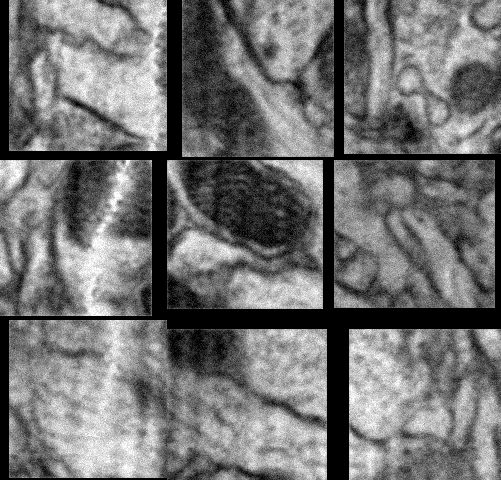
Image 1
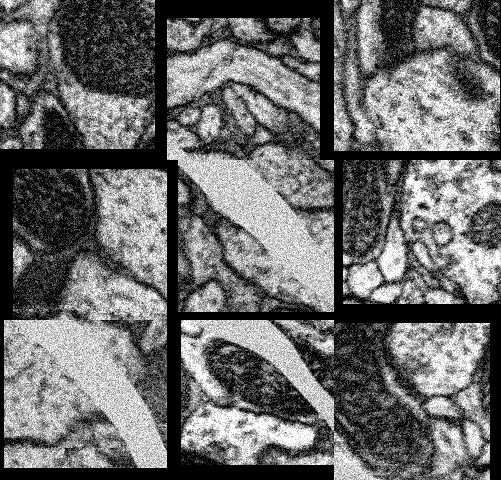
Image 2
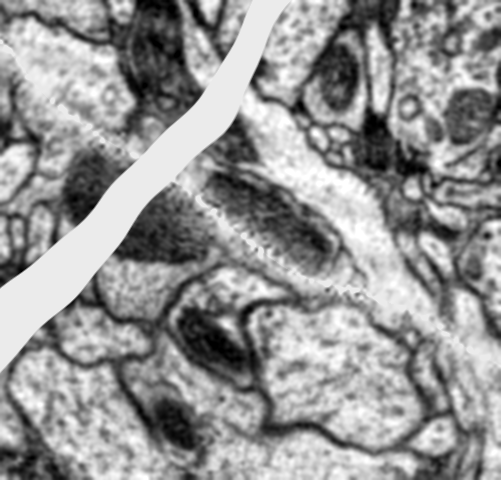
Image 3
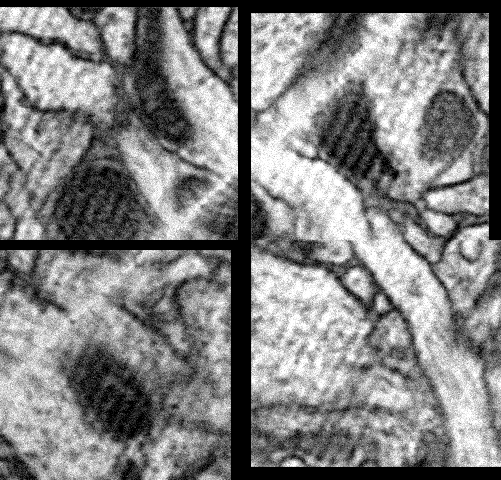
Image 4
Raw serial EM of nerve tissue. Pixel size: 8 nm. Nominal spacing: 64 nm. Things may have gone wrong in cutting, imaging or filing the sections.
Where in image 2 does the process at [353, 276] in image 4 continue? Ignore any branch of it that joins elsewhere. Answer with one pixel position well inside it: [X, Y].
[212, 120]

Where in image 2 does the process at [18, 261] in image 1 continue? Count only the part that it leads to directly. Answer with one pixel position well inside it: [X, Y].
[22, 105]

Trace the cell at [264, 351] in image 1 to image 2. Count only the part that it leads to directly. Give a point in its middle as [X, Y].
[14, 370]

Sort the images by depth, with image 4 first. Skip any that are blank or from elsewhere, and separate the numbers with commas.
4, 3, 1, 2

